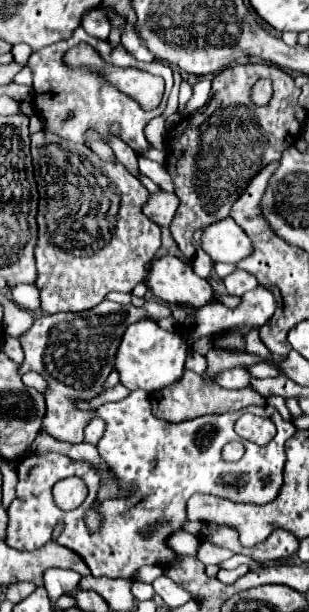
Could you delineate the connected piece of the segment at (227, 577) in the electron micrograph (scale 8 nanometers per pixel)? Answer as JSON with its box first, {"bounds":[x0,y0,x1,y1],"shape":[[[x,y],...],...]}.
{"bounds":[217,566,247,584],"shape":[[[239,566],[235,570],[219,570],[217,580],[221,580],[223,584],[233,584],[237,578],[241,578],[243,574],[247,574],[247,566]]]}

